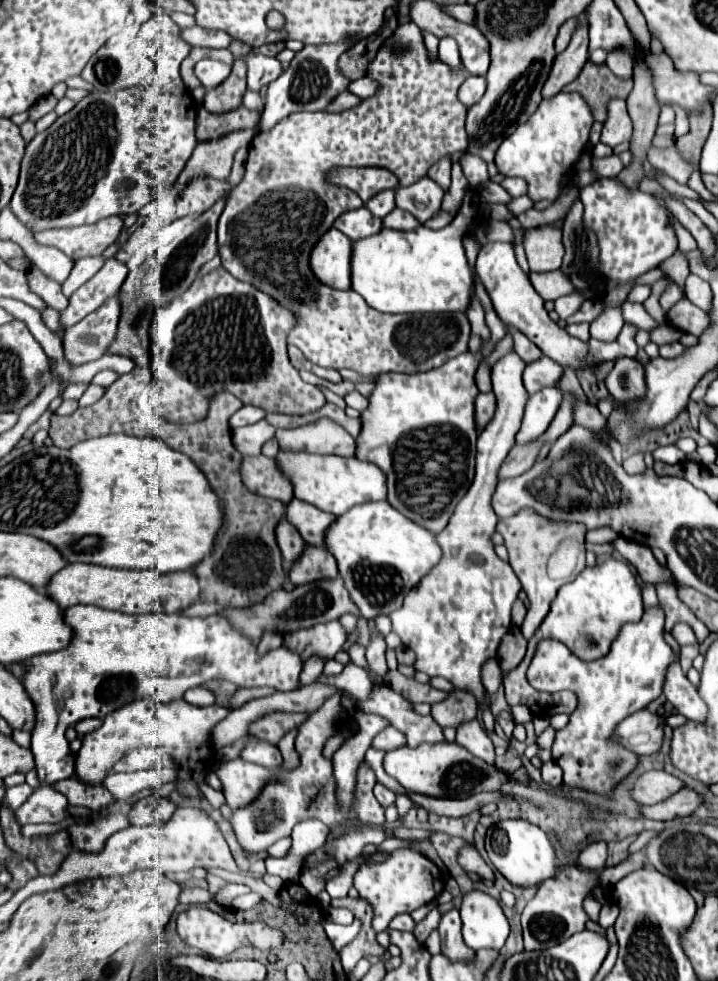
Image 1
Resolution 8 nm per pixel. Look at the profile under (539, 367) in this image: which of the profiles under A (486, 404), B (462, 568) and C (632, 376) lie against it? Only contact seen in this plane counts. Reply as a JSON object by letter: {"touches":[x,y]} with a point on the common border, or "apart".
{"A":"apart","B":{"touches":[522,380]},"C":"apart"}

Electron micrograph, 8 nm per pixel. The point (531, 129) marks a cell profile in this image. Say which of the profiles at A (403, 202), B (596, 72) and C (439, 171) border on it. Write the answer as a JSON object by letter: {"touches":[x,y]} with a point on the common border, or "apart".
{"A":"apart","B":{"touches":[584,101]},"C":"apart"}

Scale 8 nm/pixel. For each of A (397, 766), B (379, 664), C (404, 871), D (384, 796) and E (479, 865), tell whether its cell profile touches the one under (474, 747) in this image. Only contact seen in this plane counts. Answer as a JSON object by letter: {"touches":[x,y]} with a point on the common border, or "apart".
{"A":{"touches":[473,754]},"B":"apart","C":"apart","D":"apart","E":"apart"}

